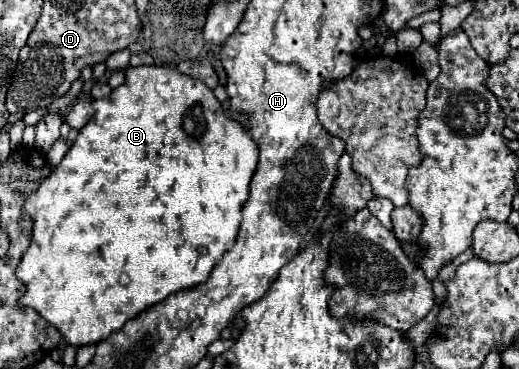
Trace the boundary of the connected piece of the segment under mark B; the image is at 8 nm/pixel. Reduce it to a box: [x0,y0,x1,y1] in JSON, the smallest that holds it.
[16,66,258,346]

